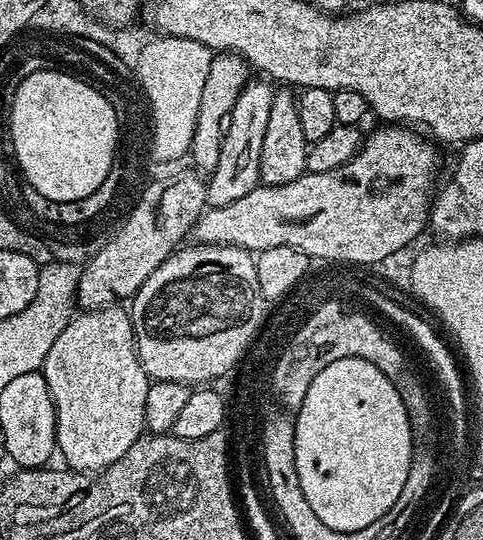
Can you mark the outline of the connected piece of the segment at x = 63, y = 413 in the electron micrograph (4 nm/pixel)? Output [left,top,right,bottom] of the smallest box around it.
[40,306,151,474]

